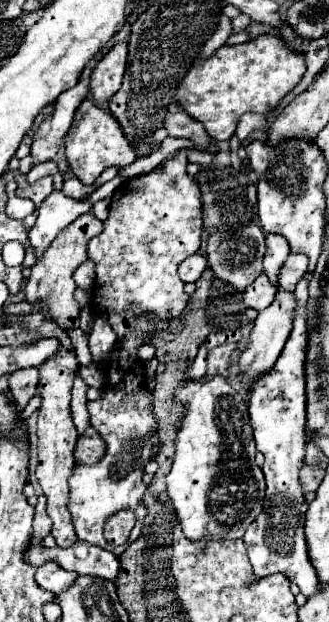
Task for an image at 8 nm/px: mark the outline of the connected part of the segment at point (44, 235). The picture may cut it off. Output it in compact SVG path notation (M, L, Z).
M52 191L48 199L40 205L36 225L30 229L28 239L34 249L36 261L40 261L50 245L50 241L78 215L91 210L92 203L80 203L76 199L66 197L62 191Z

